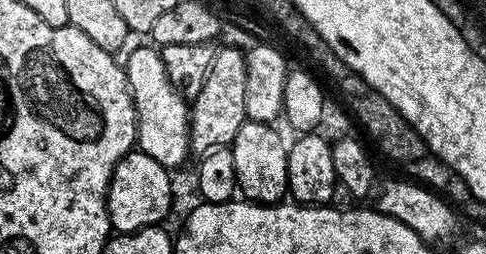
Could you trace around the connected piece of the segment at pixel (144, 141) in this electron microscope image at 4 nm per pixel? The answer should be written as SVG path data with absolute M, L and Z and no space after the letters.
M148 45L138 46L129 55L128 61L123 62L124 73L128 77L128 89L136 105L138 126L136 145L139 152L150 155L150 159L158 159L158 163L162 163L168 170L176 171L176 168L190 155L188 143L190 105L170 83L166 67L160 58L159 48Z

